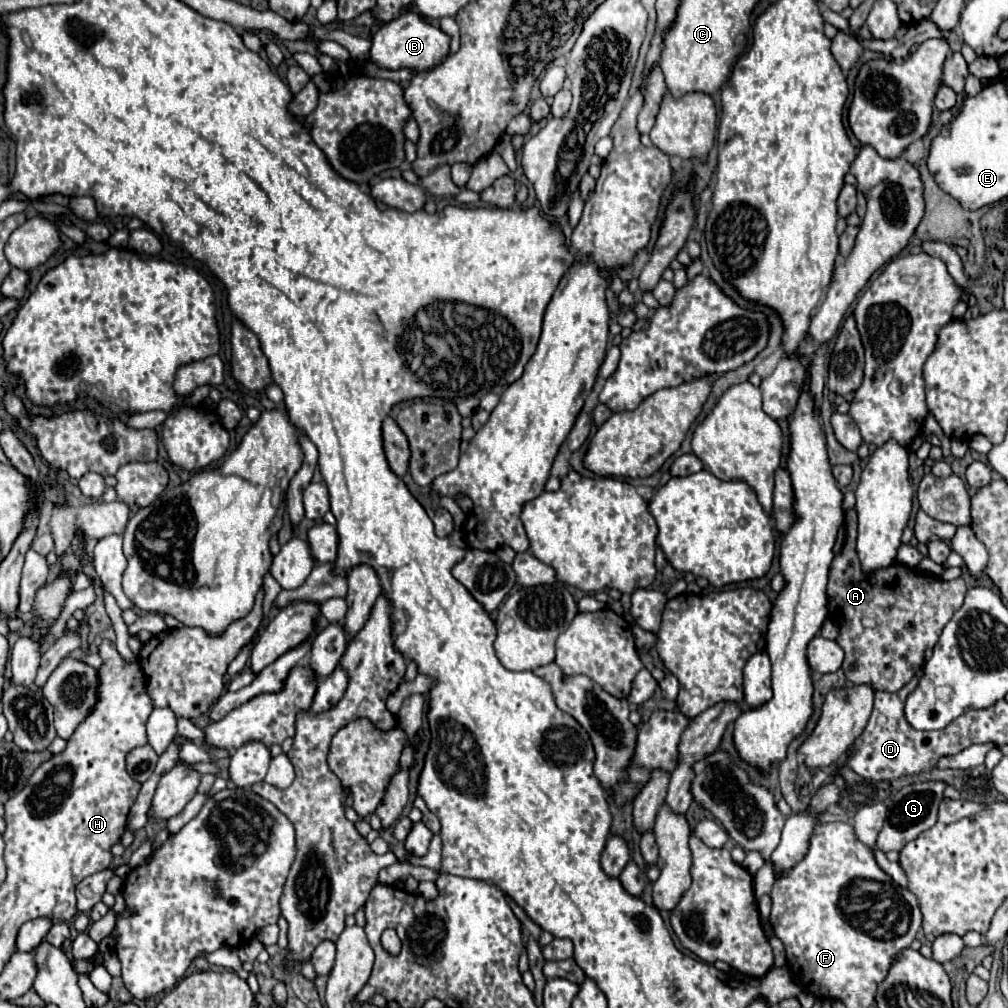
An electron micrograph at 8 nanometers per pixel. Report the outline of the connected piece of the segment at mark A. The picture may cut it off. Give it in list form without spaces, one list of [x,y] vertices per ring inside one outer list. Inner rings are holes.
[[[846,510],[844,518],[846,538],[842,552],[834,558],[828,580],[828,598],[830,598],[830,620],[840,628],[840,636],[836,638],[838,646],[844,650],[846,658],[842,670],[852,684],[870,684],[874,690],[898,692],[910,678],[916,674],[924,660],[924,650],[932,648],[940,638],[942,628],[948,624],[952,614],[962,606],[966,594],[964,578],[956,580],[940,580],[928,572],[918,568],[910,568],[906,564],[894,562],[888,568],[874,570],[870,574],[862,572],[860,560],[856,556],[856,510]]]

